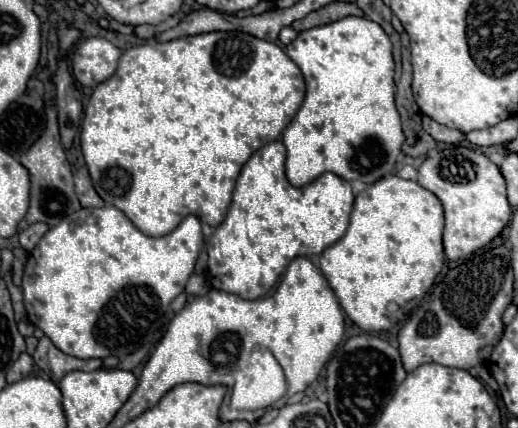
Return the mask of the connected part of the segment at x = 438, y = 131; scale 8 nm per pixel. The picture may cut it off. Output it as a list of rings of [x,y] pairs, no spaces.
[[[427,115],[421,117],[421,125],[423,125],[423,129],[425,129],[435,141],[443,141],[443,143],[459,143],[459,141],[465,139],[465,135],[463,135],[461,131],[449,129],[449,127],[445,127],[445,125],[433,121],[433,119],[427,117]]]

